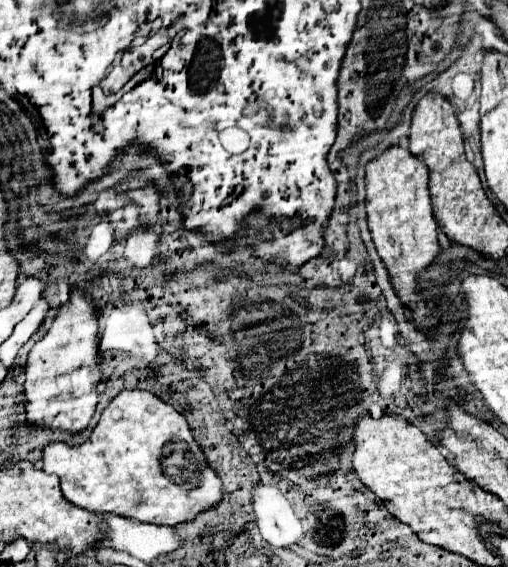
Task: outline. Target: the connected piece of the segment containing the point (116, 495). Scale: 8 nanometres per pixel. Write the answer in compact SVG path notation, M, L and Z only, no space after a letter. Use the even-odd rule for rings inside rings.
M123 389L101 413L101 421L95 425L91 437L81 445L67 445L61 441L53 441L43 447L43 471L55 473L61 479L61 491L67 501L77 507L95 513L115 513L131 519L139 519L143 523L153 525L177 525L193 519L199 511L215 505L221 499L221 479L213 473L211 467L205 467L203 457L197 461L197 471L183 473L165 473L163 469L163 445L169 441L185 441L189 447L193 445L199 451L197 443L191 443L191 431L185 417L175 411L161 397L151 391L141 389Z

